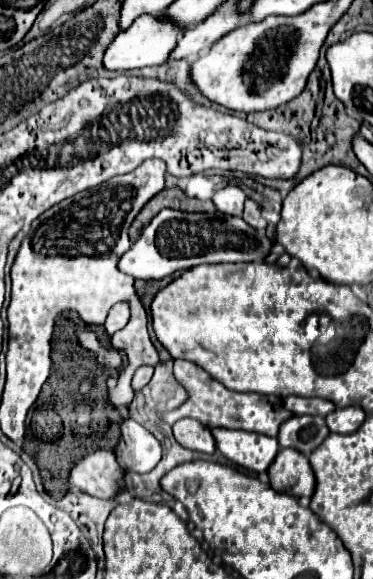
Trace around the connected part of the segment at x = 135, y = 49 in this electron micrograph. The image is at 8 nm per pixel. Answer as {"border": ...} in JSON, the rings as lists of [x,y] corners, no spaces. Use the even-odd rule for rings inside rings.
{"border":[[[138,17],[126,31],[118,33],[116,39],[108,45],[104,53],[104,69],[108,71],[130,71],[130,69],[140,69],[140,67],[152,67],[152,65],[162,65],[168,59],[168,53],[176,47],[176,39],[182,33],[180,27],[172,25],[166,19],[160,17]]]}

